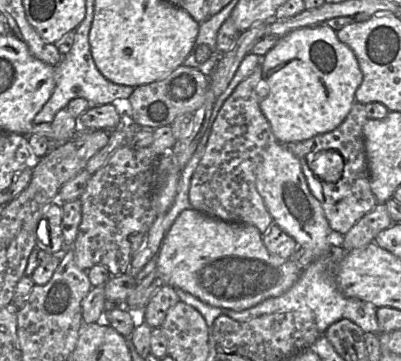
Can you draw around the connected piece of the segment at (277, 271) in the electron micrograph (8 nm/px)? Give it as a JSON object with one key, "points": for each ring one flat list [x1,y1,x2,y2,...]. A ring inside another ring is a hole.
{"points":[[193,208,176,218,156,257,156,269,165,277,166,285,189,292,211,306,234,311,282,295,296,283,303,270,291,259,271,254,255,226,226,222]]}

